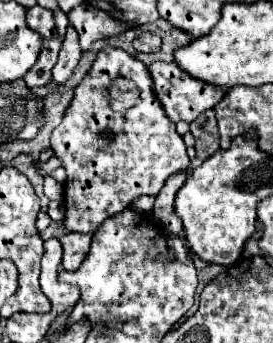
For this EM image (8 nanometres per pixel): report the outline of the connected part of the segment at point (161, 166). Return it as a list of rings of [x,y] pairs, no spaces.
[[[142,62],[138,64],[140,104],[132,106],[124,114],[118,114],[110,106],[108,84],[102,84],[106,78],[90,70],[88,76],[76,86],[70,108],[50,136],[54,156],[62,162],[68,174],[64,182],[62,220],[68,232],[94,234],[106,218],[122,212],[130,200],[142,194],[156,196],[168,176],[190,166],[182,136],[176,132],[174,122],[166,120],[162,106],[158,106],[146,66]]]

